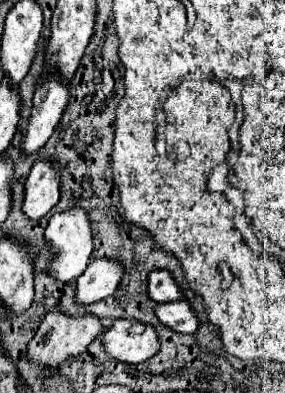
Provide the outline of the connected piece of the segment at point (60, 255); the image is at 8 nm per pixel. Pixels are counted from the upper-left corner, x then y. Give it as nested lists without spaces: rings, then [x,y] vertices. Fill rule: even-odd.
[[[71,208],[67,212],[53,214],[43,236],[47,240],[47,246],[53,252],[53,258],[47,264],[47,276],[51,276],[61,284],[69,284],[77,280],[85,272],[93,250],[93,236],[91,236],[91,224],[89,224],[87,212],[83,212],[81,208]]]

